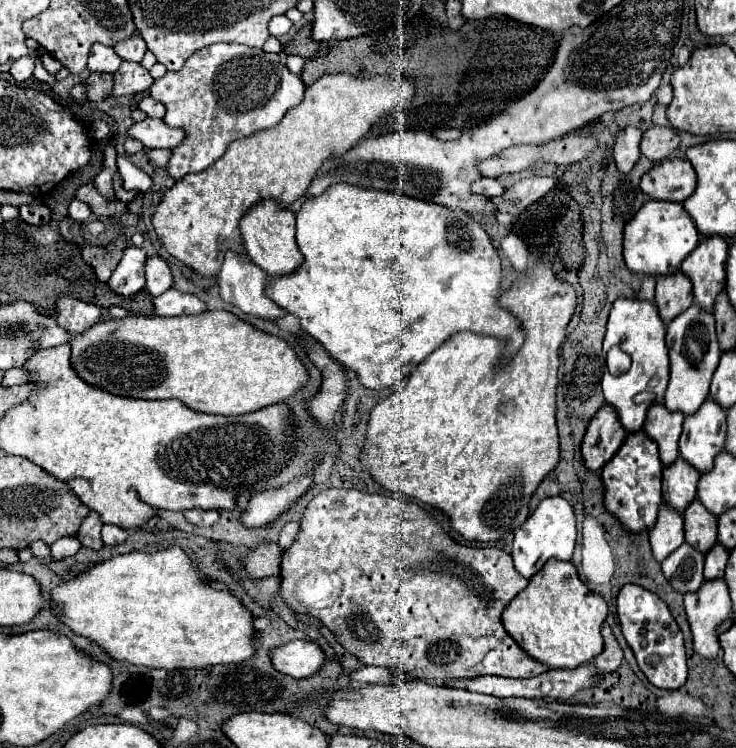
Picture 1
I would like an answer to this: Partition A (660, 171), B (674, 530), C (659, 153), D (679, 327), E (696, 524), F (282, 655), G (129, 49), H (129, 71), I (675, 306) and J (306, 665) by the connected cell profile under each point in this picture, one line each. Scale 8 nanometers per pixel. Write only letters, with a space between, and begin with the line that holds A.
A
B
C
D
E
F J
G
H
I

